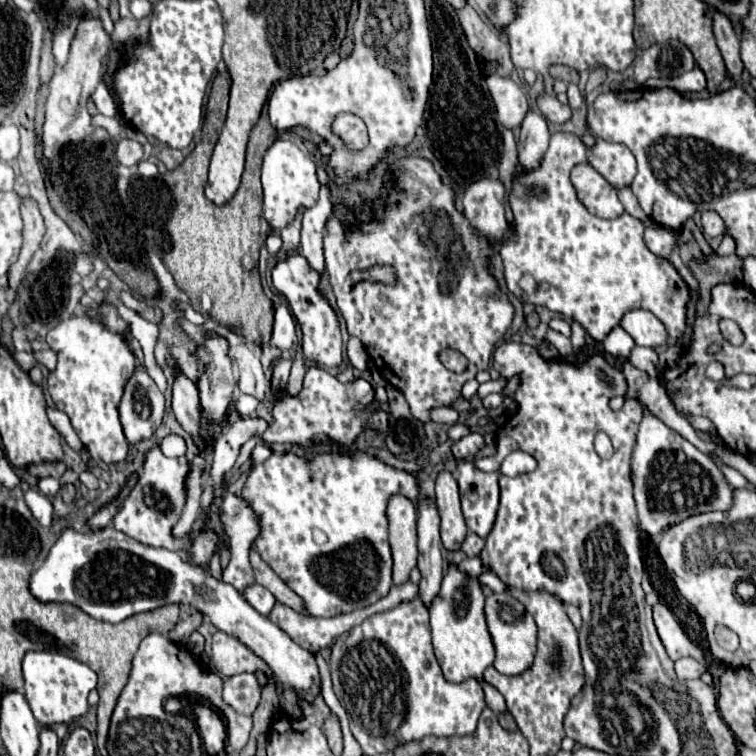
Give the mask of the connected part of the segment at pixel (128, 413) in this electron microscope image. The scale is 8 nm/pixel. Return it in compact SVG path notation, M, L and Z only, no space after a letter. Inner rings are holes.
M136 369L136 373L128 379L118 411L124 435L132 445L150 439L160 427L164 395L144 369Z

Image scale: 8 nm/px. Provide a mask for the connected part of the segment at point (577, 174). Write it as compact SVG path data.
M578 164L572 169L572 183L586 209L602 219L616 219L624 213L614 187L589 164Z

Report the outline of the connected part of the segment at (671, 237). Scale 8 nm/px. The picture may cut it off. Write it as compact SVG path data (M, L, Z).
M660 227L658 231L656 231L656 229L646 229L646 231L644 231L644 243L646 243L646 247L648 247L654 255L658 255L658 257L668 257L670 251L674 249L674 245L677 243L677 238L676 235L674 235L674 231L664 229L664 227Z

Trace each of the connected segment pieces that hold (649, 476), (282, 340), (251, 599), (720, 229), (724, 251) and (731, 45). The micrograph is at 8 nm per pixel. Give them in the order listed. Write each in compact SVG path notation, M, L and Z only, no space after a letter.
M646 409L632 453L632 481L640 531L652 539L692 515L730 511L734 501L734 491L718 465Z
M288 307L276 309L276 319L274 319L274 331L272 331L272 345L278 347L280 351L290 349L296 343L296 323Z
M252 585L252 587L244 589L242 595L244 595L246 601L248 601L260 615L264 615L264 617L268 617L270 611L272 611L274 605L276 605L274 595L272 595L268 589L264 589L262 585Z
M702 211L702 227L710 237L720 237L724 233L724 221L716 211Z
M726 231L724 237L722 237L722 243L718 247L718 255L730 255L736 251L736 239Z
M720 13L714 15L714 37L724 57L728 75L738 81L744 71L742 59L740 59L740 37L732 29L732 23L728 21L728 17L720 17Z

